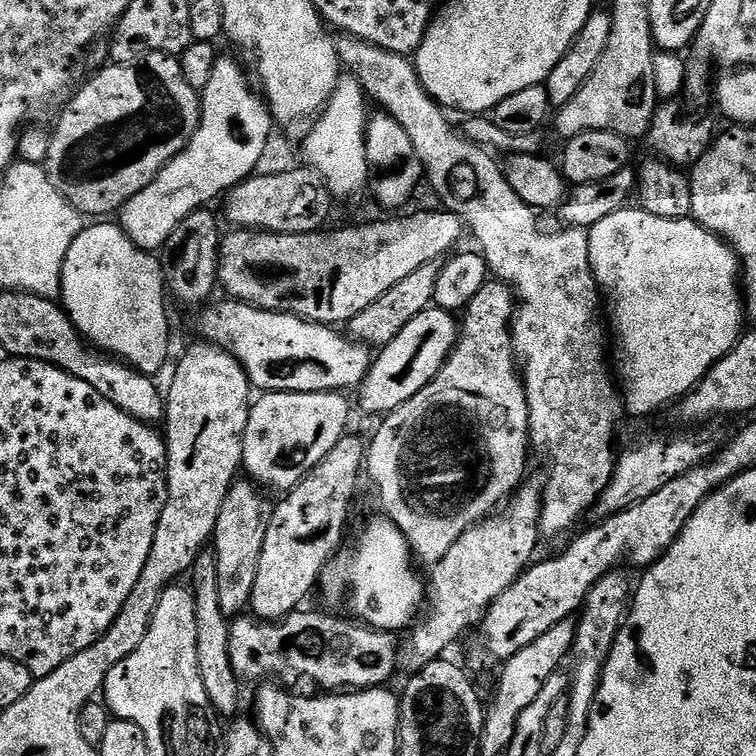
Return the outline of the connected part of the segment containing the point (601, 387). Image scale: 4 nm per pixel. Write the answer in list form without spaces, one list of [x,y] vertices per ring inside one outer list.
[[[343,34],[335,37],[336,53],[340,56],[341,65],[345,69],[348,68],[351,75],[360,83],[360,87],[364,89],[369,101],[377,100],[379,107],[388,115],[393,116],[402,130],[406,130],[406,134],[410,137],[410,143],[414,146],[414,154],[418,154],[418,158],[424,167],[424,175],[427,183],[432,183],[434,191],[440,195],[440,200],[445,209],[454,214],[458,214],[465,225],[476,235],[479,251],[484,257],[484,261],[488,264],[488,271],[497,280],[503,280],[509,288],[512,289],[517,301],[518,307],[515,316],[512,318],[512,349],[516,352],[516,359],[519,367],[522,369],[522,379],[524,381],[524,389],[526,390],[526,398],[528,399],[528,439],[531,447],[536,448],[542,455],[548,459],[548,480],[543,481],[544,485],[544,501],[542,502],[542,510],[540,511],[540,530],[545,537],[560,536],[563,532],[571,533],[576,523],[583,518],[587,512],[591,513],[596,507],[597,500],[606,490],[606,486],[616,473],[618,461],[618,451],[616,452],[616,423],[620,419],[625,419],[626,409],[622,399],[621,389],[618,387],[617,377],[614,375],[613,369],[610,367],[610,344],[604,341],[604,324],[606,328],[606,320],[600,317],[600,304],[602,305],[602,293],[596,284],[596,275],[590,266],[590,242],[588,241],[588,233],[583,228],[570,228],[567,226],[557,227],[557,232],[547,232],[540,225],[537,209],[531,208],[526,202],[522,202],[522,198],[518,198],[518,194],[514,194],[514,190],[510,190],[510,182],[504,176],[504,169],[501,161],[489,149],[479,148],[473,140],[468,139],[463,131],[458,130],[448,121],[449,113],[445,111],[439,102],[432,99],[432,95],[422,86],[422,82],[416,73],[416,65],[411,59],[402,54],[394,54],[390,50],[382,50],[378,46],[368,44],[365,40],[357,40],[354,36],[346,36]]]

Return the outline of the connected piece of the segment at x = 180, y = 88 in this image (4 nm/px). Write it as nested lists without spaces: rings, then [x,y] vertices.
[[[152,52],[149,56],[144,57],[143,60],[135,64],[109,63],[107,67],[102,69],[97,76],[90,77],[84,85],[81,83],[75,89],[74,95],[63,105],[63,107],[65,106],[64,113],[61,114],[60,121],[56,124],[56,129],[50,132],[48,141],[46,167],[50,182],[54,182],[58,194],[66,197],[78,211],[88,218],[111,217],[108,215],[111,212],[112,215],[119,213],[124,204],[130,202],[130,198],[134,198],[134,194],[146,190],[146,186],[150,186],[150,182],[154,182],[154,178],[158,178],[161,170],[187,146],[190,138],[194,138],[194,130],[198,130],[198,122],[200,121],[200,92],[192,88],[190,82],[186,82],[186,78],[182,74],[182,66],[177,57],[168,56],[164,52]]]

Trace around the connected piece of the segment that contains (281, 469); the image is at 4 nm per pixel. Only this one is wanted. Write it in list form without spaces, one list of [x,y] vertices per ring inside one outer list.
[[[266,392],[257,395],[249,407],[244,431],[243,471],[268,490],[294,487],[349,431],[352,404],[346,397],[344,392]]]

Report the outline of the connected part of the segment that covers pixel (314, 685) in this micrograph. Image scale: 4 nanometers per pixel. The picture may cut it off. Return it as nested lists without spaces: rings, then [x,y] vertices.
[[[297,610],[275,622],[265,622],[248,614],[233,619],[229,630],[229,656],[236,675],[255,682],[275,678],[297,696],[336,694],[341,690],[378,688],[389,683],[392,667],[395,669],[398,664],[398,640],[396,644],[397,637],[393,633],[371,628],[355,618],[347,620],[344,616],[304,611]]]

